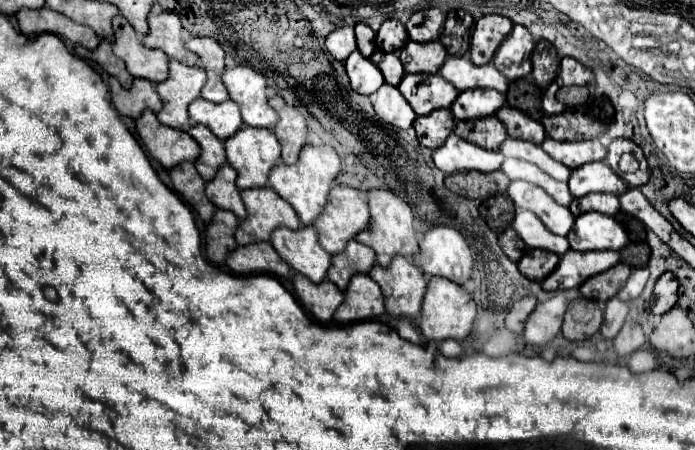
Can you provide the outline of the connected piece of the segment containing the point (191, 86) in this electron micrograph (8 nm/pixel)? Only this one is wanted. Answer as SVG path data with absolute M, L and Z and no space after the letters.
M170 61L170 75L156 85L156 91L164 103L158 113L160 123L172 129L184 129L190 123L188 105L200 97L206 73L200 67L188 67L178 61Z

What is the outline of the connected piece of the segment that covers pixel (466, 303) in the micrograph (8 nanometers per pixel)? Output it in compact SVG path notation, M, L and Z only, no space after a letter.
M432 277L428 281L422 315L418 319L418 327L422 329L422 335L428 341L444 341L444 339L464 341L472 331L474 319L476 319L476 303L472 301L470 293L466 293L460 285L444 279L444 277Z

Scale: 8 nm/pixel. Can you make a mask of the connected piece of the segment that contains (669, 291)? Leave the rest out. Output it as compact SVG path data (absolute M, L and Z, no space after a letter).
M664 273L656 287L654 287L654 301L652 301L652 313L654 315L664 315L668 313L668 309L676 307L676 301L678 301L678 281L672 273Z

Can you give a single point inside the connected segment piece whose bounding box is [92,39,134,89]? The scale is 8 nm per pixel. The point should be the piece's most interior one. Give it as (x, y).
(103, 55)

